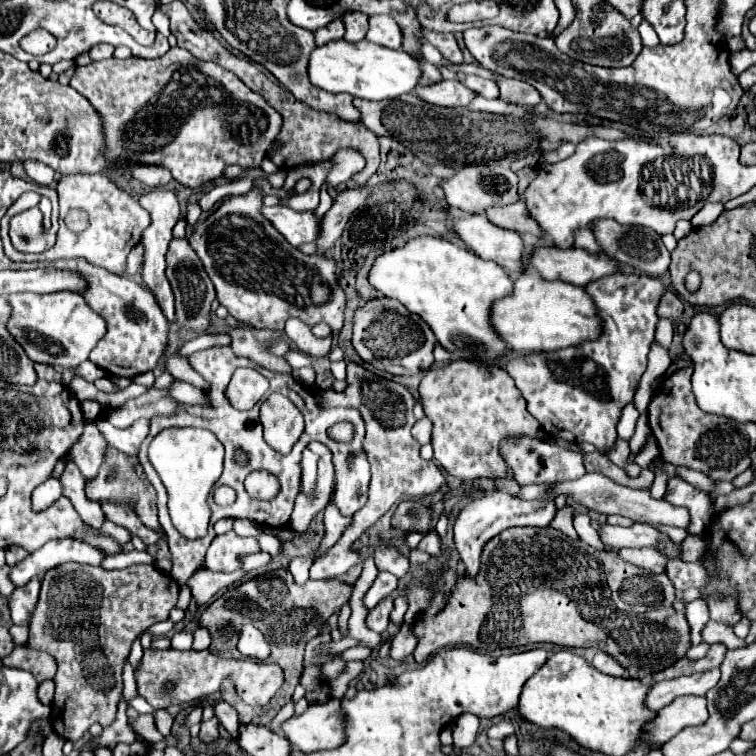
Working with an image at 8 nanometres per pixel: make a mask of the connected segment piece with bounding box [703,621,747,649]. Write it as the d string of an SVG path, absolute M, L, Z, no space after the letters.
M709 621L709 623L707 623L707 627L703 629L703 641L707 641L707 643L721 641L721 643L727 645L729 649L741 649L741 647L747 647L745 639L735 637L735 633L731 631L729 625L723 625L723 623L717 623L717 621Z

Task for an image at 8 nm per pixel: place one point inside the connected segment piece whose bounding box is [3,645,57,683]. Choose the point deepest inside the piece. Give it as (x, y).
(41, 664)

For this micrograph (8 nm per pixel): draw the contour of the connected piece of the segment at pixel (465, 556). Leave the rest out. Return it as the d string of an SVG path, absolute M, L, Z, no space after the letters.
M493 491L485 497L477 497L471 503L467 503L453 525L453 539L455 549L459 551L459 557L465 565L465 575L475 577L479 571L479 557L483 553L483 547L489 539L499 535L503 529L509 527L547 527L549 521L555 517L555 503L549 499L535 499L535 501L519 501L511 497L505 491Z

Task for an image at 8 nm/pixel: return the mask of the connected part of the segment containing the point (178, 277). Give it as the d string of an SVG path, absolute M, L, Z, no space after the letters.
M173 239L167 251L167 279L175 293L175 315L177 323L189 329L207 329L209 327L209 307L215 299L213 283L209 281L201 259L191 249L187 239Z

